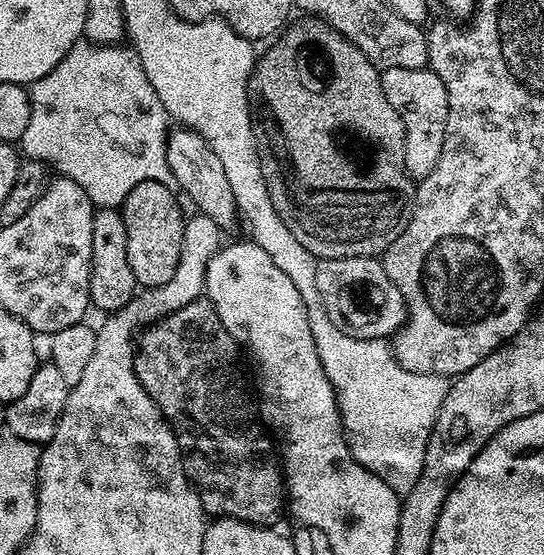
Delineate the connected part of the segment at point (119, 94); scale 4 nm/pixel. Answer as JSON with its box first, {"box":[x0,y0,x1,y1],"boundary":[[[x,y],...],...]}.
{"box":[17,42,175,208],"boundary":[[[77,42],[69,53],[65,53],[57,69],[30,84],[29,94],[29,126],[17,140],[22,154],[28,160],[53,169],[56,167],[60,176],[77,181],[77,185],[89,193],[89,201],[96,208],[122,208],[125,197],[129,197],[129,193],[137,189],[141,181],[157,181],[166,187],[175,187],[175,178],[167,160],[169,116],[161,105],[161,97],[157,97],[153,85],[149,85],[149,77],[145,77],[145,69],[130,46]]]}

